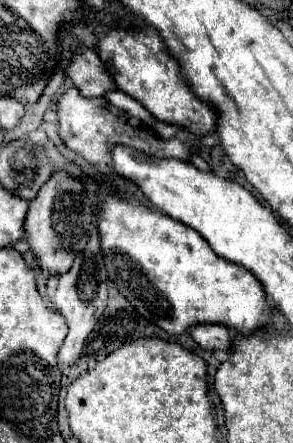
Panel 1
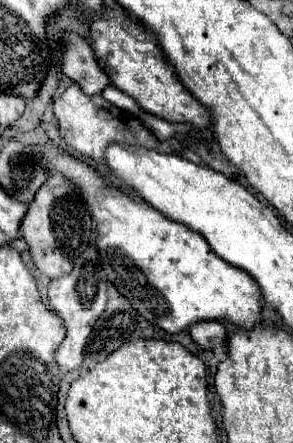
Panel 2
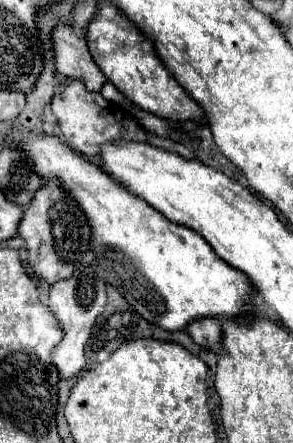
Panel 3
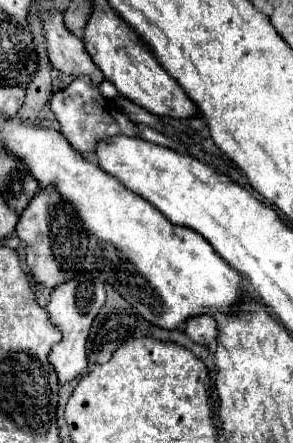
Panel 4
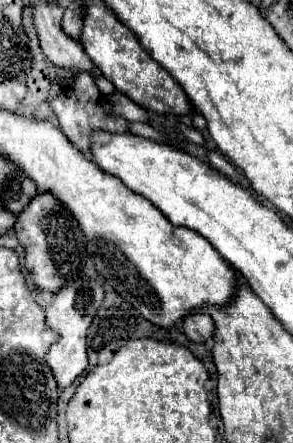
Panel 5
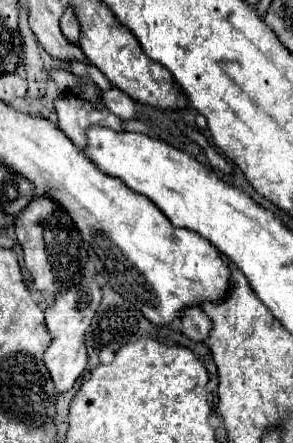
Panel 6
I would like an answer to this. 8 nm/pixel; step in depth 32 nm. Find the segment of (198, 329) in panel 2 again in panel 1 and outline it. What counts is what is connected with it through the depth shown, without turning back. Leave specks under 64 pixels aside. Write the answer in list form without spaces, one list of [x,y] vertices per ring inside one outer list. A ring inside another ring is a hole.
[[[198,324],[190,330],[190,334],[194,342],[206,350],[230,350],[234,342],[232,332],[220,324]]]

